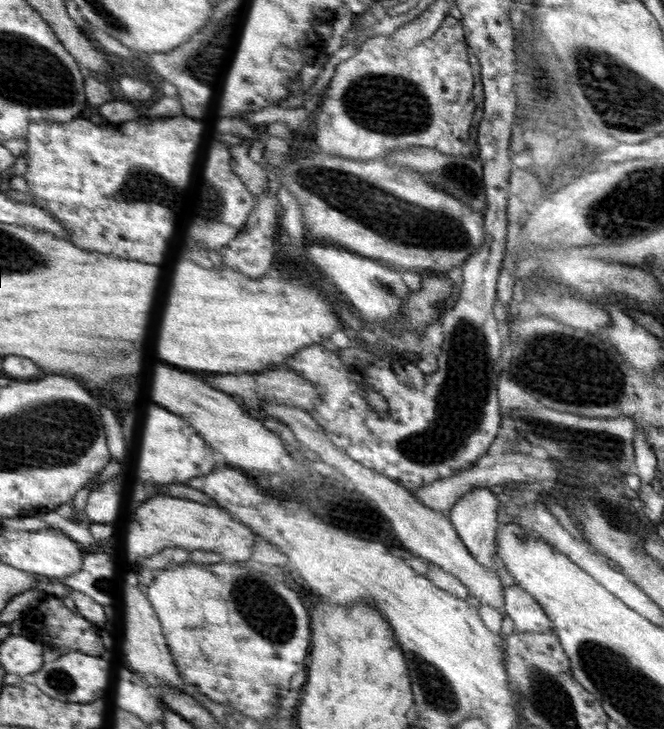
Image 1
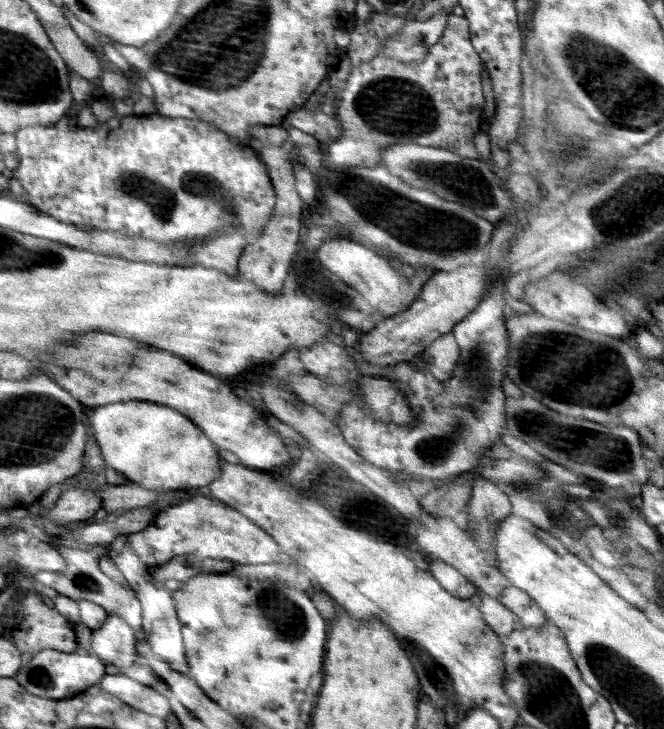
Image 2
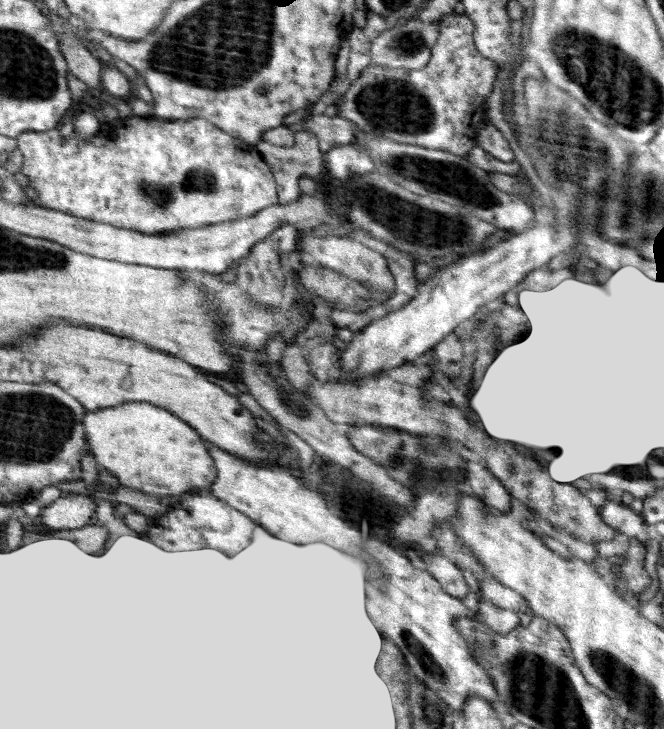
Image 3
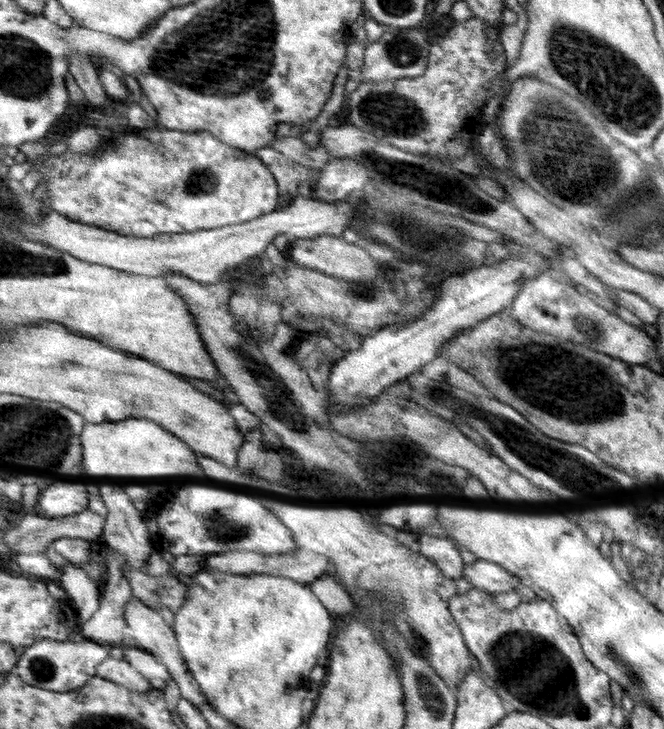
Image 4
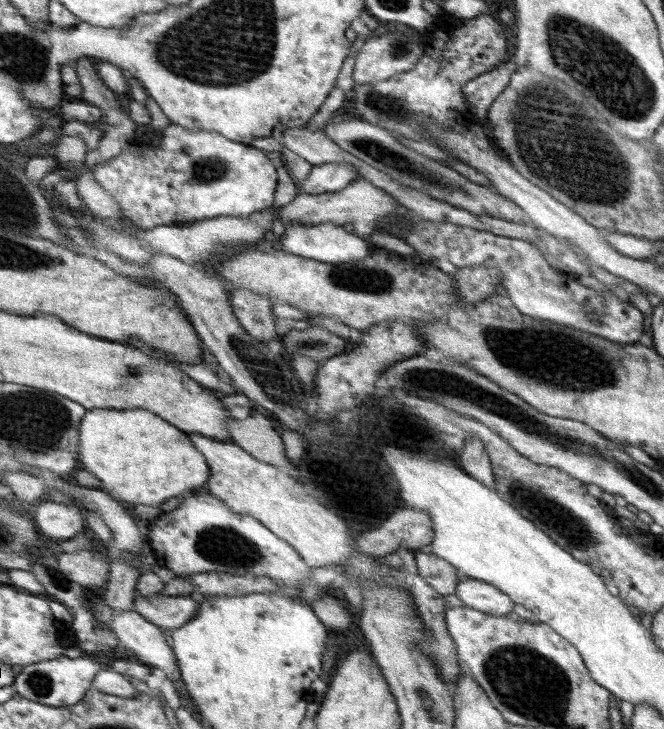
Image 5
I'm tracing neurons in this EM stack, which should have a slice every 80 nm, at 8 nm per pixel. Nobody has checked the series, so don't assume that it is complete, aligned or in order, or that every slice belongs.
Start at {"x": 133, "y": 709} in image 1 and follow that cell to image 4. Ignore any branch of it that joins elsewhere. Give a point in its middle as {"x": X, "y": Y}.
{"x": 118, "y": 671}

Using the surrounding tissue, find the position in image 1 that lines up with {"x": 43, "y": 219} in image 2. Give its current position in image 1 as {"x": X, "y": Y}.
{"x": 63, "y": 223}

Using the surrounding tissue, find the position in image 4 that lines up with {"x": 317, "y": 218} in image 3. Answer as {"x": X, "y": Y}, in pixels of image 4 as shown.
{"x": 317, "y": 227}

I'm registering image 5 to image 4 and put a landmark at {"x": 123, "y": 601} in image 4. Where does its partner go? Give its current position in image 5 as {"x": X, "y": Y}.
{"x": 123, "y": 616}

